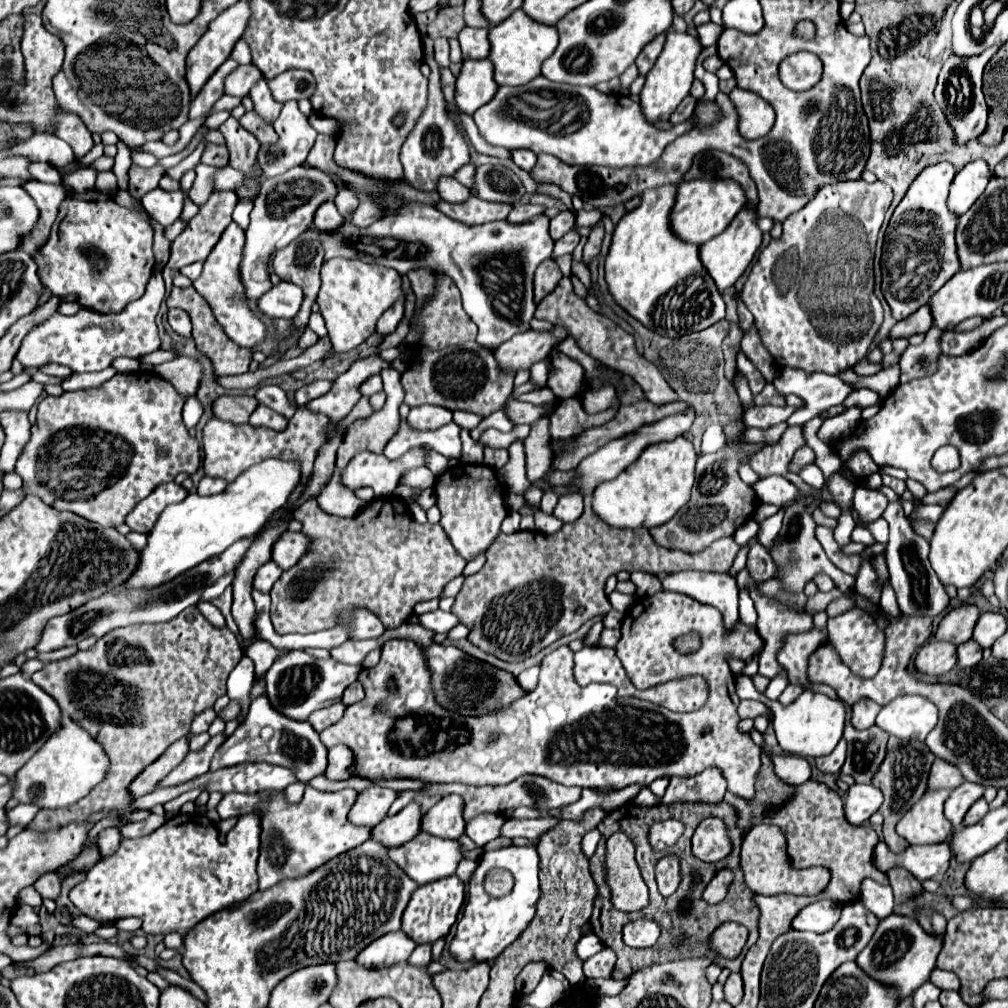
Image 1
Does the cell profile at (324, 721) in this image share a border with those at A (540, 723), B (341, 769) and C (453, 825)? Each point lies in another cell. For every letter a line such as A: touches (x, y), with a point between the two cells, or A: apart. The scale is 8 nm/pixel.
A: touches (336, 721)
B: apart
C: apart

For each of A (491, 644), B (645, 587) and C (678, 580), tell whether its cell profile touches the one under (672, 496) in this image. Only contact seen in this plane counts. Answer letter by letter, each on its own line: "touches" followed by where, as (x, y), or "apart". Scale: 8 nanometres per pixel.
A: touches (614, 526)
B: apart
C: apart

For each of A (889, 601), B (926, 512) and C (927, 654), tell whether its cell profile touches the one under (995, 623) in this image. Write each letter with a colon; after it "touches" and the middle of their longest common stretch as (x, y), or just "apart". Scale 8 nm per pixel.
A: apart
B: apart
C: apart

